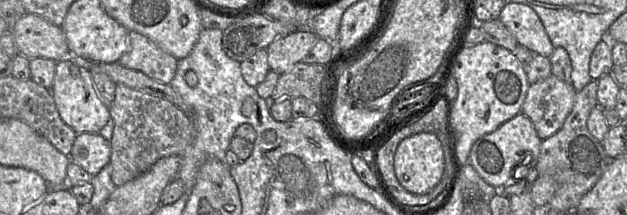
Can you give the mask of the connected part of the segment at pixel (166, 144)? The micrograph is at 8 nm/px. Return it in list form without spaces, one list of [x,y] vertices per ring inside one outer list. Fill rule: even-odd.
[[[116,84],[115,98],[108,108],[114,121],[110,141],[111,179],[117,187],[145,173],[163,157],[181,156],[194,141],[191,116],[166,99]]]

